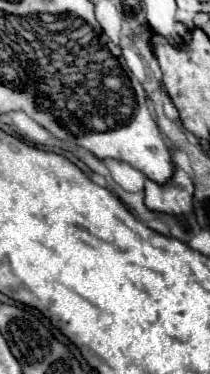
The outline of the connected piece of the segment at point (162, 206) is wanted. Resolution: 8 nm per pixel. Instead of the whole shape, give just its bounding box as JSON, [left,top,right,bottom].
[146,166,194,218]

